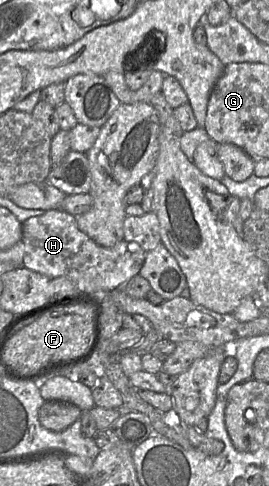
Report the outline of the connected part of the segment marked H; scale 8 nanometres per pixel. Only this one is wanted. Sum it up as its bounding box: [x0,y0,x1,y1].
[22,209,146,295]

